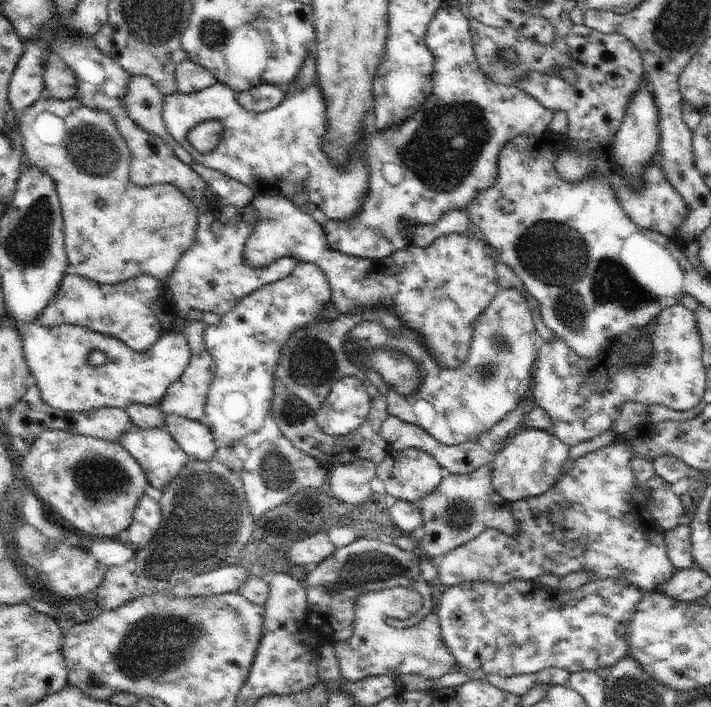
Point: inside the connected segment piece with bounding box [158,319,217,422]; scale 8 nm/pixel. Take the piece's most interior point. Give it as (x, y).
(187, 397)

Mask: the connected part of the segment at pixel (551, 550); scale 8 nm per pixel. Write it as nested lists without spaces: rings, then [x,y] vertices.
[[[624,437],[608,446],[590,451],[579,458],[574,468],[564,474],[559,482],[545,494],[536,498],[510,503],[514,520],[518,522],[518,534],[506,536],[496,528],[488,528],[477,538],[454,548],[436,561],[438,579],[446,587],[478,581],[506,584],[510,580],[537,580],[543,575],[555,575],[560,579],[572,572],[594,572],[592,580],[618,578],[626,580],[644,594],[657,593],[658,586],[670,580],[677,570],[668,559],[665,532],[658,526],[650,510],[652,504],[645,492],[636,486],[636,478],[630,468],[632,452]]]

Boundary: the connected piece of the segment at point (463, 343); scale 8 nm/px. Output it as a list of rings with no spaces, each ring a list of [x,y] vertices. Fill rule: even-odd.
[[[256,195],[251,202],[258,212],[258,224],[254,233],[248,238],[244,248],[244,259],[254,268],[261,268],[272,264],[282,256],[294,256],[299,262],[316,264],[327,274],[331,287],[331,300],[340,315],[348,312],[364,312],[366,308],[384,308],[390,306],[406,330],[418,332],[422,336],[428,353],[434,356],[440,368],[457,368],[466,362],[469,345],[472,339],[472,324],[478,316],[490,306],[494,296],[499,292],[495,272],[496,258],[492,258],[492,248],[478,234],[468,236],[451,233],[437,236],[427,248],[410,246],[405,250],[398,250],[392,256],[382,258],[359,258],[347,256],[344,252],[337,252],[330,248],[323,226],[318,224],[310,215],[304,214],[287,197]]]

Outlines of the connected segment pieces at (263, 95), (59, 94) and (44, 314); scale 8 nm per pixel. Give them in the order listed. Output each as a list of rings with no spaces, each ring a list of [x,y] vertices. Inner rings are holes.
[[[265,83],[243,92],[236,92],[235,99],[245,110],[262,112],[272,110],[284,100],[285,87],[277,83]]]
[[[51,54],[44,64],[44,89],[50,92],[50,100],[66,101],[76,94],[76,76],[56,54]]]
[[[66,273],[62,278],[62,284],[54,298],[50,300],[45,310],[40,312],[40,316],[36,318],[35,324],[42,326],[59,326],[60,324],[74,324],[82,326],[82,328],[90,328],[96,332],[100,332],[106,336],[114,336],[118,340],[122,340],[127,346],[130,346],[135,352],[146,352],[150,350],[150,346],[167,333],[172,331],[174,320],[179,317],[179,311],[175,306],[170,286],[167,280],[158,280],[154,276],[140,274],[126,282],[120,282],[116,285],[99,284],[94,280],[77,276],[76,274]]]

